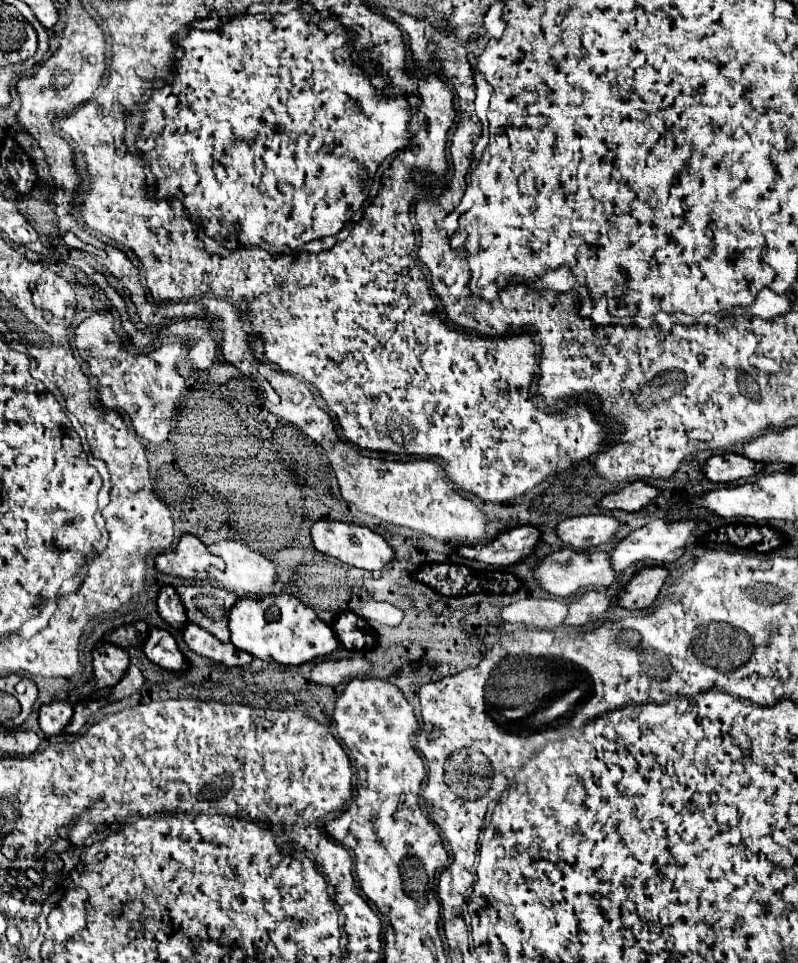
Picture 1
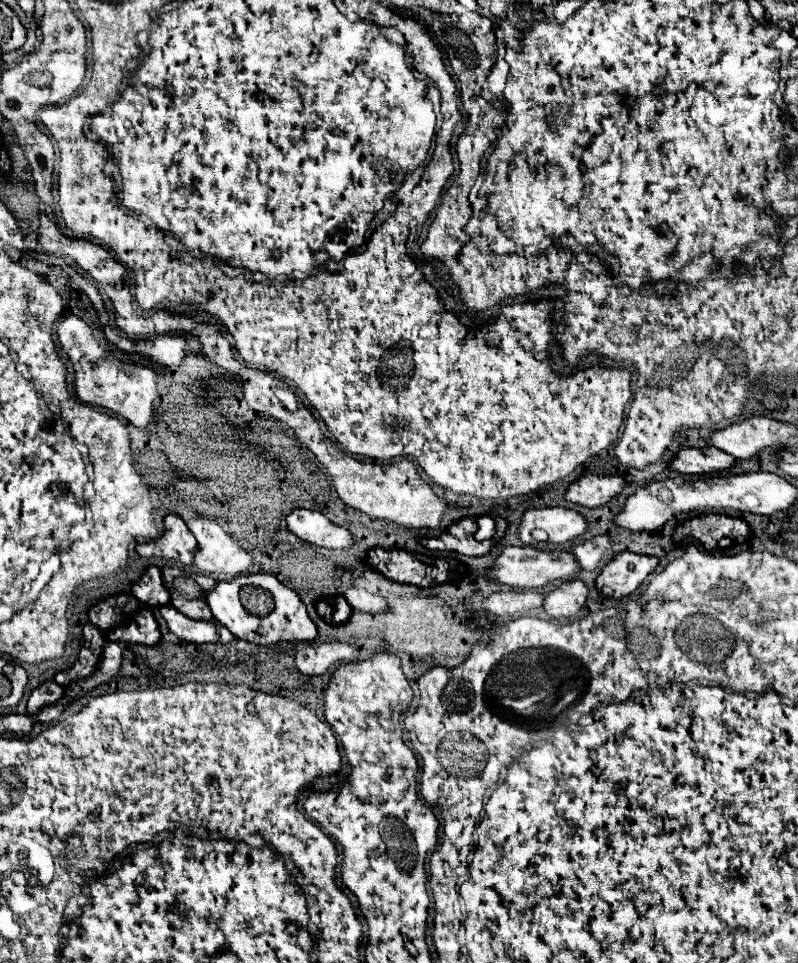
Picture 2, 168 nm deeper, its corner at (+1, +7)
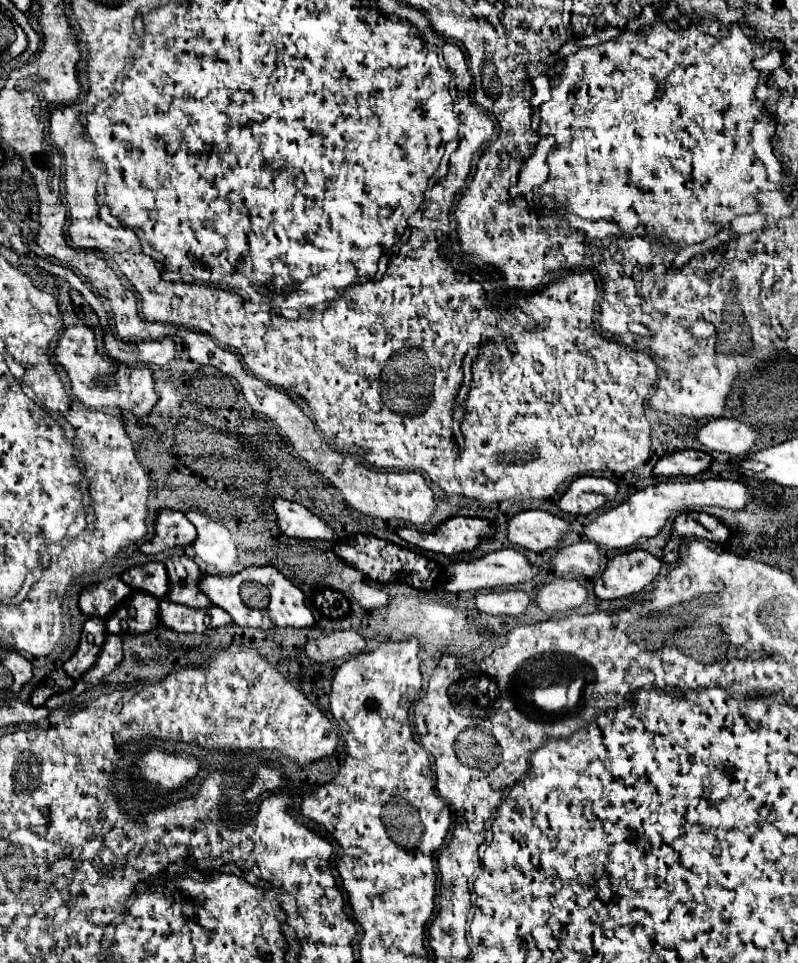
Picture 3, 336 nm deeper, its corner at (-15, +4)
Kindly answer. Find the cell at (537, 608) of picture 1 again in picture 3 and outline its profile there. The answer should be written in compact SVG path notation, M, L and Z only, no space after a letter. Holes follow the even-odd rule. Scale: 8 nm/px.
M502 590L502 592L486 592L476 596L476 608L484 614L504 614L516 616L528 610L532 598L522 590Z

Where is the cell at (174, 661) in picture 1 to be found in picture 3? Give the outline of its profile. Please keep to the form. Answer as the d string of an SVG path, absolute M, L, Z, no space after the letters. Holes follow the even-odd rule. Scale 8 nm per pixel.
M136 592L132 602L124 602L124 606L120 606L120 610L108 618L106 630L110 634L146 634L160 624L158 604L160 602L150 594Z

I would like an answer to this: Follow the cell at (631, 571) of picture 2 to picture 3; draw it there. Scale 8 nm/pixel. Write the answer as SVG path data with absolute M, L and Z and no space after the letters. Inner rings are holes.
M644 550L618 554L608 562L606 572L596 580L594 594L602 600L614 600L636 594L644 586L654 582L660 568L662 560Z

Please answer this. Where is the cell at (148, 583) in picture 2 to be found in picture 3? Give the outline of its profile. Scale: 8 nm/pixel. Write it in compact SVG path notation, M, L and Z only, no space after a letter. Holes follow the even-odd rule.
M148 562L144 566L136 566L122 574L122 580L128 582L134 590L156 596L158 600L168 596L168 572L162 562Z

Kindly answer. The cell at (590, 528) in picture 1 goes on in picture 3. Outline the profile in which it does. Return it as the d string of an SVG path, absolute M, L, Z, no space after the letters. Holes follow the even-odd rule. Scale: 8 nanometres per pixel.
M526 510L508 522L508 540L532 552L556 548L572 524L544 510Z

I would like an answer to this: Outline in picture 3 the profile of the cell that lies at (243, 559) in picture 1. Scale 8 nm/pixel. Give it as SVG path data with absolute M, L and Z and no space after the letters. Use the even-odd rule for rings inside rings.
M186 512L186 516L196 526L198 532L198 538L194 542L196 556L222 574L238 572L240 552L236 542L232 540L230 530L200 512Z

